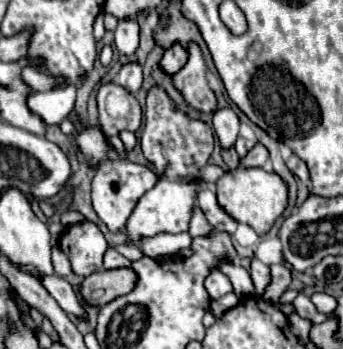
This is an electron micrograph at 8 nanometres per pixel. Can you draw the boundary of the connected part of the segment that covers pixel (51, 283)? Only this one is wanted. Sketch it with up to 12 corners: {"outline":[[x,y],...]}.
{"outline":[[42,275],[40,283],[56,303],[74,315],[84,313],[74,289],[58,275]]}

